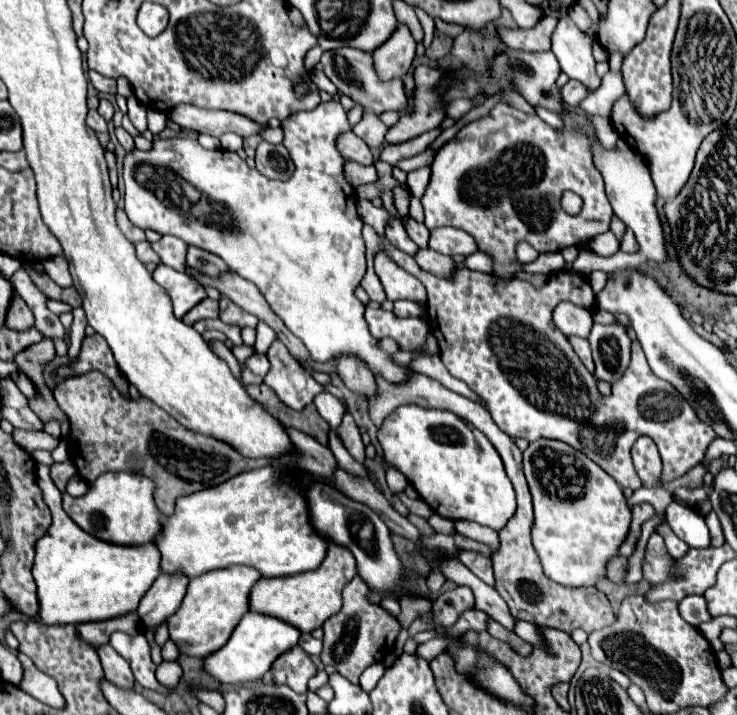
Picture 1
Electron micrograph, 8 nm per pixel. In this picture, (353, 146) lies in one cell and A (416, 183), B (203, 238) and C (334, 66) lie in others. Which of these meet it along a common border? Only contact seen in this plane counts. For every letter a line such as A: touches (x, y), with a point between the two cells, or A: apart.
A: apart
B: touches (336, 144)
C: apart

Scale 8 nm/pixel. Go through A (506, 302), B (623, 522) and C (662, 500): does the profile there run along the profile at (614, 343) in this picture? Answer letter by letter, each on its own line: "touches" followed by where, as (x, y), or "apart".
A: touches (628, 363)
B: apart
C: apart

